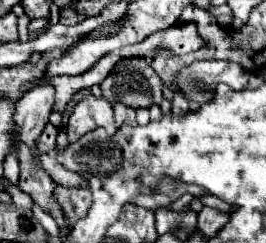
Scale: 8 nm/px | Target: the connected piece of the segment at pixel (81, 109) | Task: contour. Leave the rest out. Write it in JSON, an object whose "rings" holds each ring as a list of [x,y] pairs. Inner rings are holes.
{"rings":[[[90,94],[74,106],[66,126],[68,140],[76,142],[82,134],[98,127],[104,128],[111,136],[117,132],[112,105],[103,97]]]}

